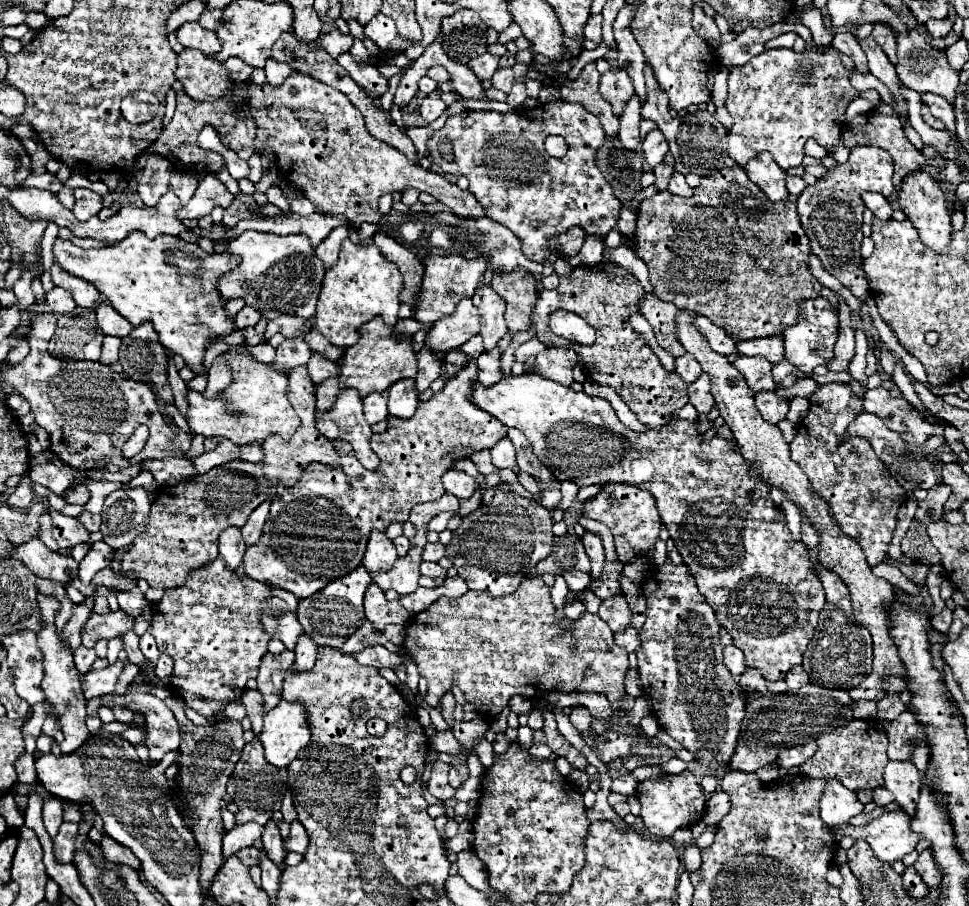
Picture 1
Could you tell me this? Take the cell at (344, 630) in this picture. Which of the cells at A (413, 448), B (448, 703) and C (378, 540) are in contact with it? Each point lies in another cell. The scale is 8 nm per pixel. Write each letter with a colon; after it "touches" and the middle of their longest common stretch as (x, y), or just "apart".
A: touches (330, 582)
B: apart
C: touches (367, 569)

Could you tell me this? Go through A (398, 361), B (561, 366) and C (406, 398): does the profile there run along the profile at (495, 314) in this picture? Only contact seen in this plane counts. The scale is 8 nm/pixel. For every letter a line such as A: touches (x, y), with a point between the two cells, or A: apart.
A: apart
B: apart
C: apart

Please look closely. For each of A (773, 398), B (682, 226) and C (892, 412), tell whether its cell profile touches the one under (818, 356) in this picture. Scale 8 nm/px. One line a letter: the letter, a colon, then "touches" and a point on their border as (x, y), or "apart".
A: apart
B: touches (798, 313)
C: apart

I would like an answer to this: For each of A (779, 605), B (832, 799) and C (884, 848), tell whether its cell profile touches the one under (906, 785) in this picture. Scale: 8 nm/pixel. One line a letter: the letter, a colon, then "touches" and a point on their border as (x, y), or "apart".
A: apart
B: apart
C: touches (906, 812)

